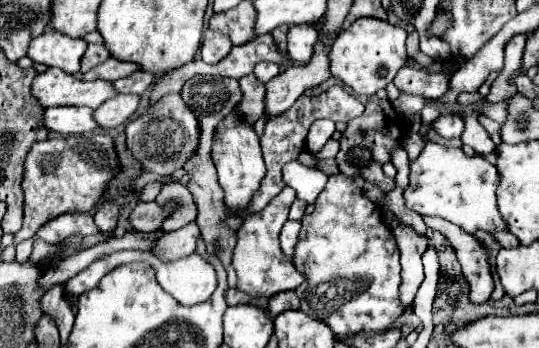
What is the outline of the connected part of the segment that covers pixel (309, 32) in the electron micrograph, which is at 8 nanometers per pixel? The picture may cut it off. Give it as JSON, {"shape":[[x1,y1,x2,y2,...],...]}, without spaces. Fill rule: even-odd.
{"shape":[[296,24,288,30,288,54,294,62,306,64,312,58,312,48,318,38,318,30,312,24]]}

